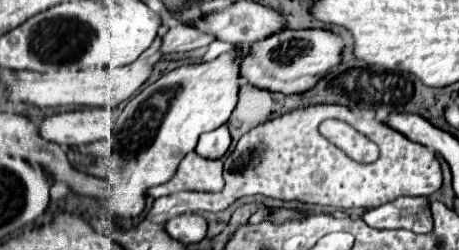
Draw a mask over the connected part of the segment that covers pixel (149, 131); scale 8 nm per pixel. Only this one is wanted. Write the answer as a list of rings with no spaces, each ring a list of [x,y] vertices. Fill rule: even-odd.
[[[234,46],[216,60],[188,64],[164,74],[154,84],[128,100],[128,120],[120,124],[120,186],[110,190],[110,210],[120,218],[136,218],[144,210],[146,190],[168,182],[180,160],[196,148],[202,132],[210,132],[228,122],[236,102],[240,82],[240,60],[248,46]]]

